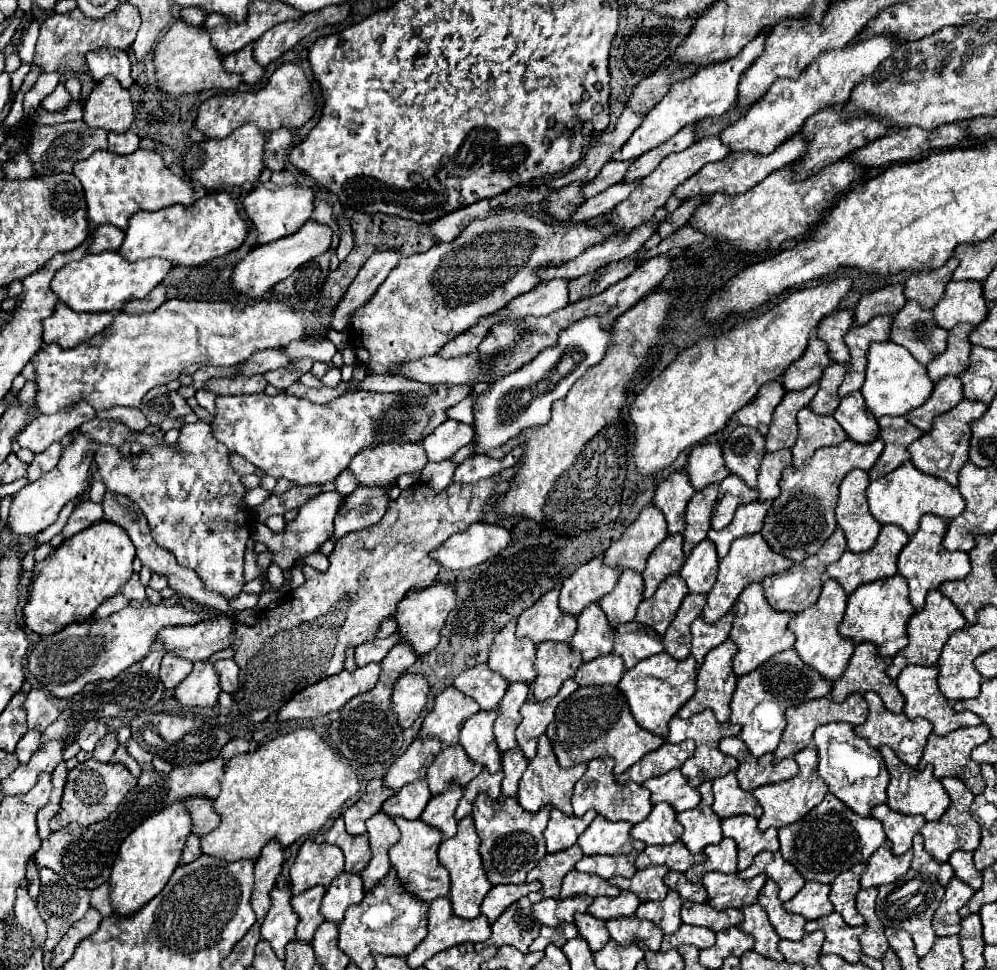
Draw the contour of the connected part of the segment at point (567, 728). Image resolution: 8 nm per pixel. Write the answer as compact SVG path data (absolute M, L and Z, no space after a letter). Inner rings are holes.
M582 686L574 694L570 694L564 702L558 704L554 720L546 730L552 748L558 756L560 766L570 768L580 762L588 762L592 758L612 756L616 760L614 774L622 774L632 764L642 760L648 752L654 752L664 744L662 736L656 736L636 724L630 714L626 696L618 686Z

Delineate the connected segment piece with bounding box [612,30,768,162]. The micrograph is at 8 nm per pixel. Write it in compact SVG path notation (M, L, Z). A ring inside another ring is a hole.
M764 30L758 38L754 38L750 44L744 46L744 50L734 56L732 60L720 62L720 64L712 64L712 66L704 66L700 68L694 76L686 78L684 82L678 82L670 88L670 92L662 98L660 104L656 104L642 120L642 124L634 130L634 134L630 136L630 140L612 156L612 160L634 160L638 156L642 156L644 152L660 146L662 142L670 140L674 134L678 134L684 126L700 122L704 118L710 116L722 116L726 114L730 108L736 106L736 98L738 98L738 82L740 76L744 74L744 70L754 62L754 58L760 56L760 52L764 50L764 40L768 36L768 30Z

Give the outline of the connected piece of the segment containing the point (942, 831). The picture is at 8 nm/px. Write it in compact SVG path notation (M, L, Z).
M942 778L942 786L950 794L950 806L948 806L948 810L944 812L944 816L940 820L926 822L920 830L920 834L924 832L922 834L924 848L928 852L932 852L932 856L938 862L948 860L950 854L956 852L956 850L976 850L978 844L980 844L980 826L970 816L970 804L974 800L974 794L968 790L968 786L960 778Z

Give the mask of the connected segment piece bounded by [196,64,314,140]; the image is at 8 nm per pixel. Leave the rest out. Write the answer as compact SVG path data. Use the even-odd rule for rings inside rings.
M284 64L280 66L268 84L262 90L250 90L250 92L234 92L234 94L216 94L200 104L198 116L196 116L196 128L206 138L226 138L230 132L244 124L256 124L262 132L272 132L278 128L298 130L302 124L306 124L314 114L314 100L312 100L310 82L306 80L302 68L296 64Z

